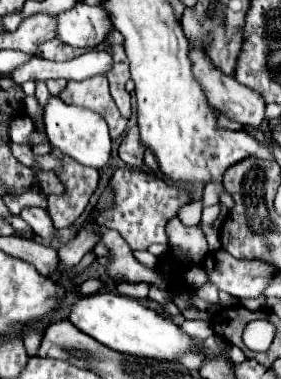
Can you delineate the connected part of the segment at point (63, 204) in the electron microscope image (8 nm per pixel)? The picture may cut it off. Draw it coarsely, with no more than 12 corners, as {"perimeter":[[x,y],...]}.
{"perimeter":[[51,147],[65,191],[49,195],[55,229],[85,211],[99,173]]}

